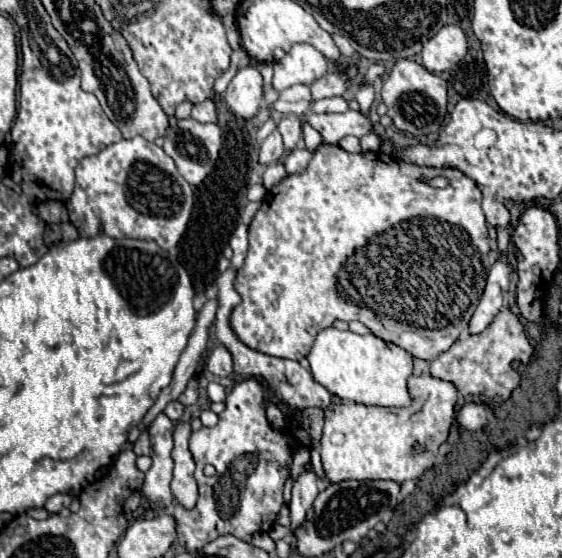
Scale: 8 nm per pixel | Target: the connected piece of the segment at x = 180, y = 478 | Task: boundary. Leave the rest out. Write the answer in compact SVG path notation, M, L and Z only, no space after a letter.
M176 423L174 427L174 477L170 483L172 495L184 509L192 509L198 499L198 487L194 481L194 459L188 451L190 439L190 423Z

